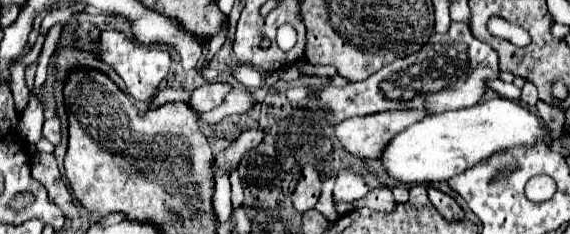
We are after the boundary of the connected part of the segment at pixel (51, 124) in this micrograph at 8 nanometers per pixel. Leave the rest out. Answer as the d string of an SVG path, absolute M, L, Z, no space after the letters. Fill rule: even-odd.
M57 116L45 120L45 124L43 124L43 138L49 140L51 144L57 144L59 142L59 128L61 128L61 122L59 122Z

